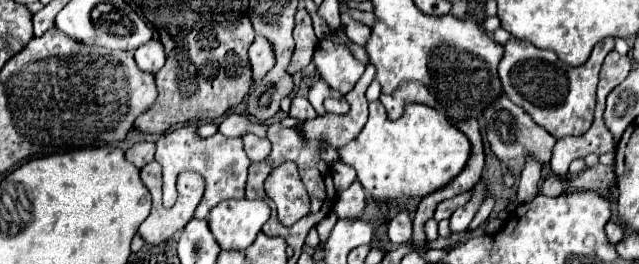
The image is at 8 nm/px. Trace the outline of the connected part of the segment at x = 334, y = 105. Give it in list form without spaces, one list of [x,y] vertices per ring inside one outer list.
[[[326,98],[324,100],[324,108],[328,114],[346,114],[350,110],[348,102],[342,98],[342,100],[334,100],[334,98]]]

